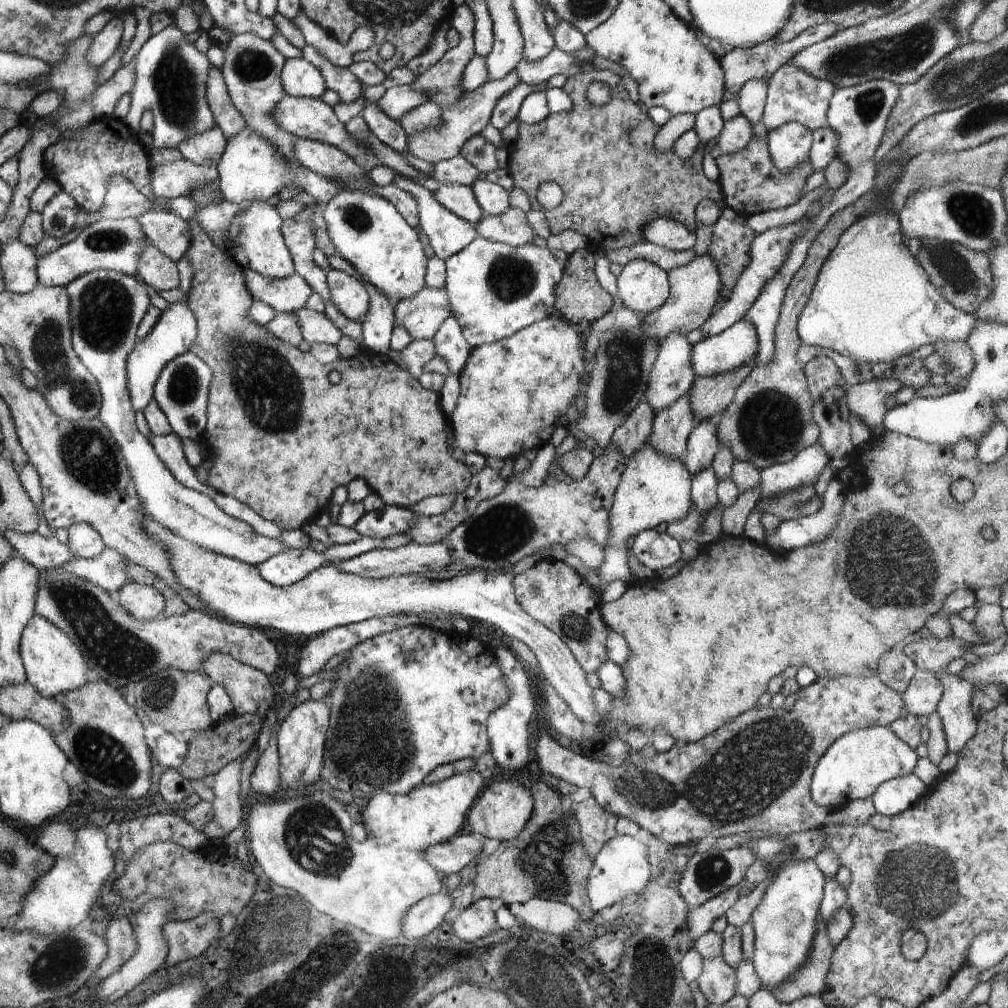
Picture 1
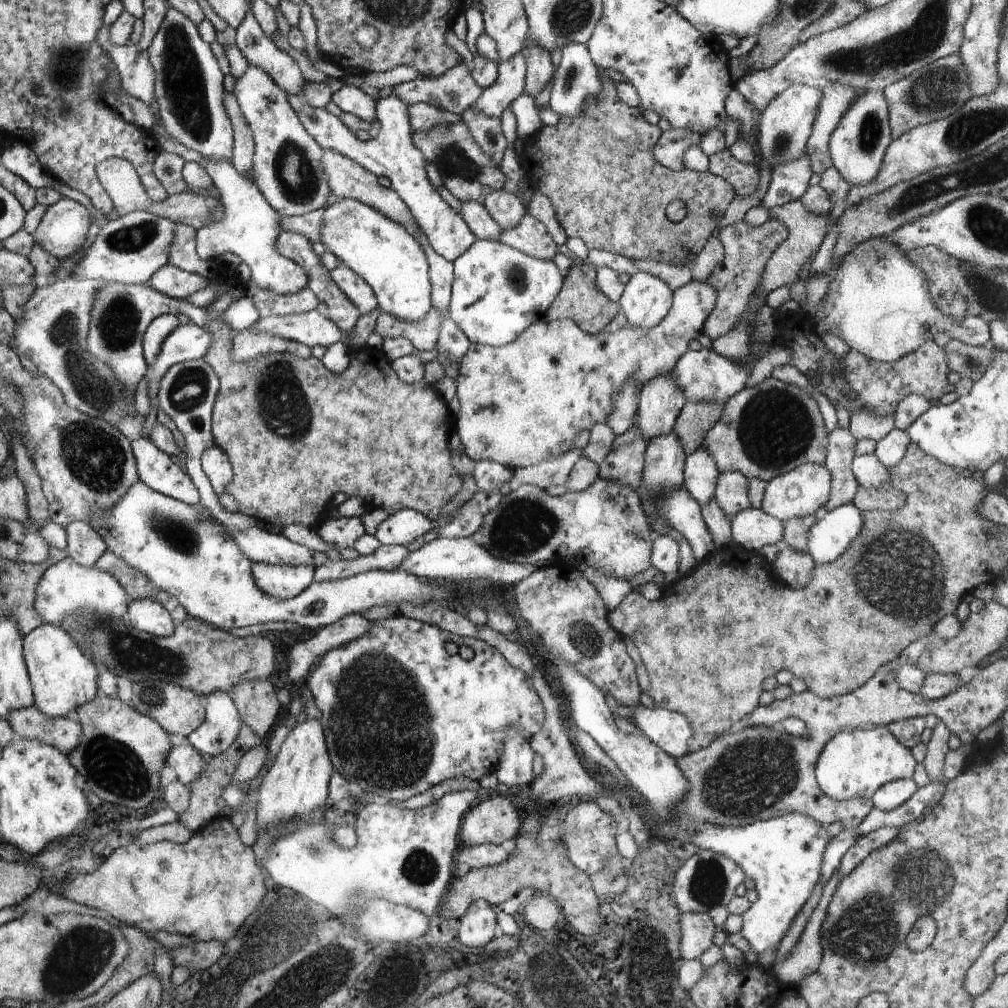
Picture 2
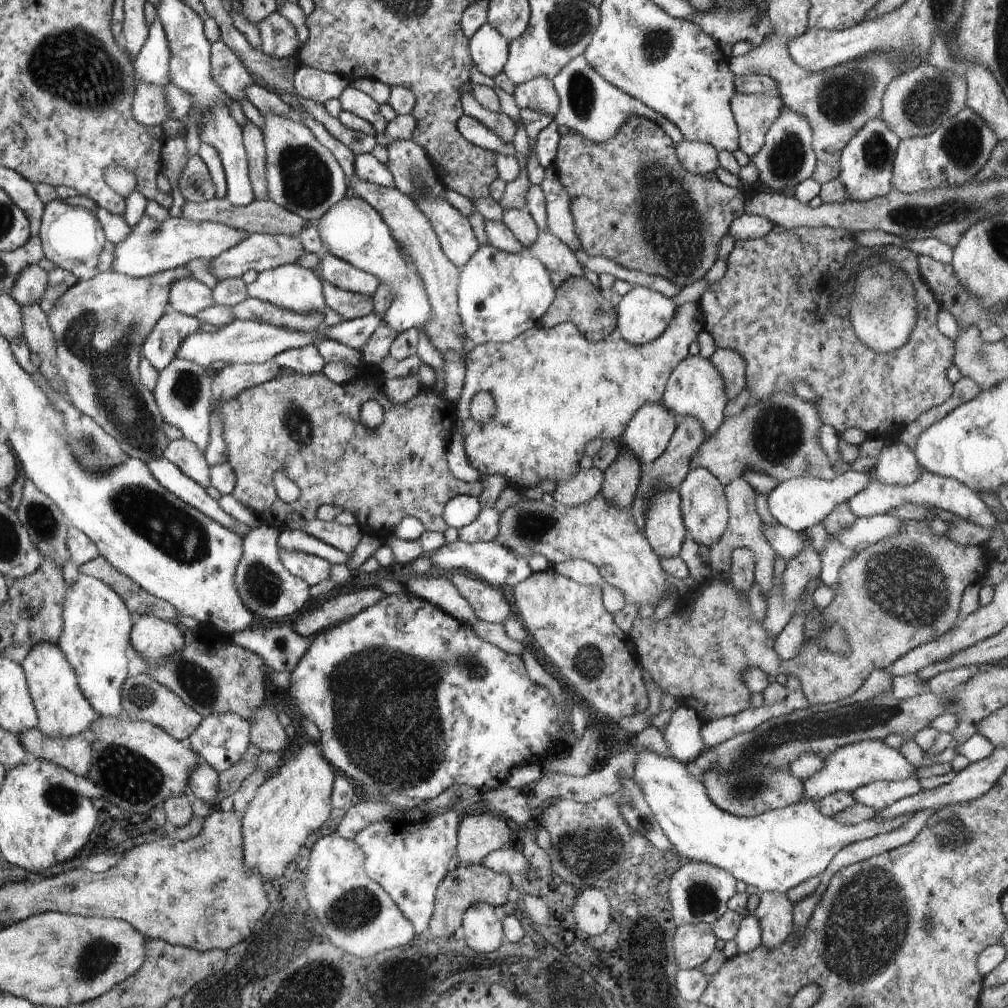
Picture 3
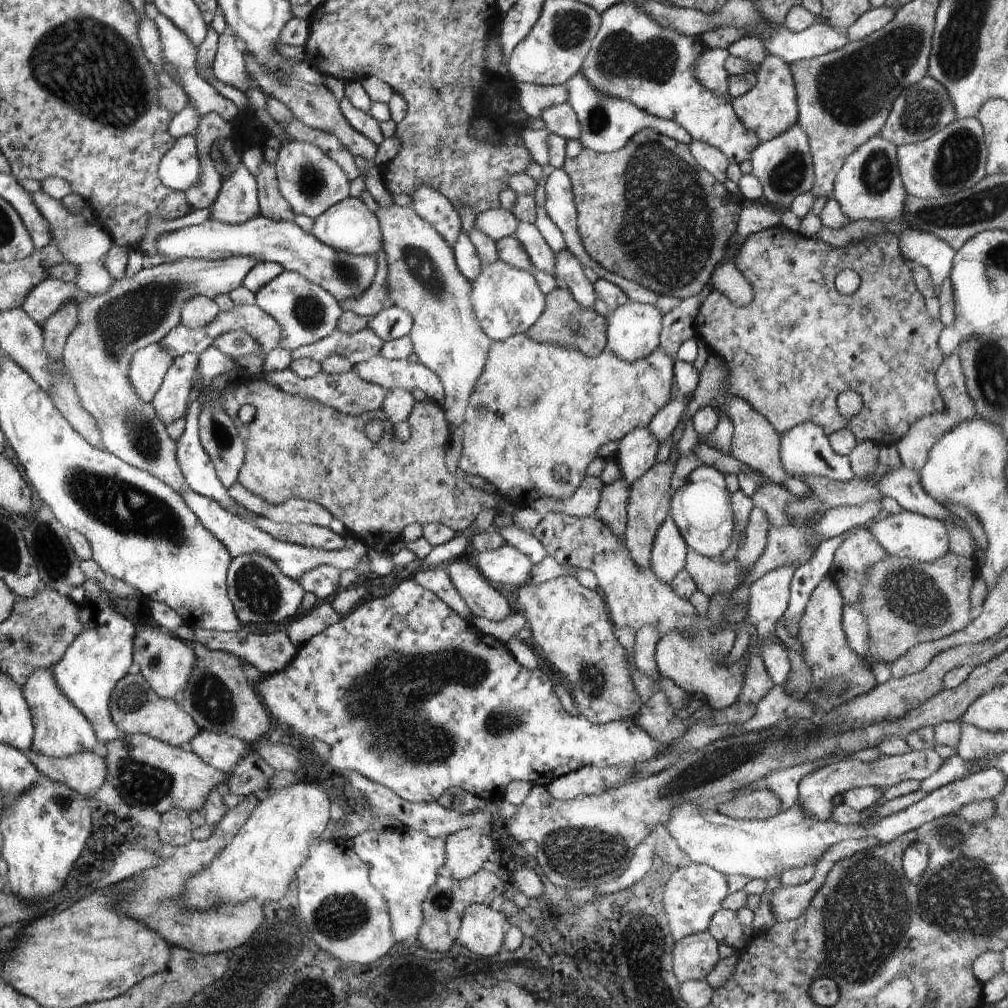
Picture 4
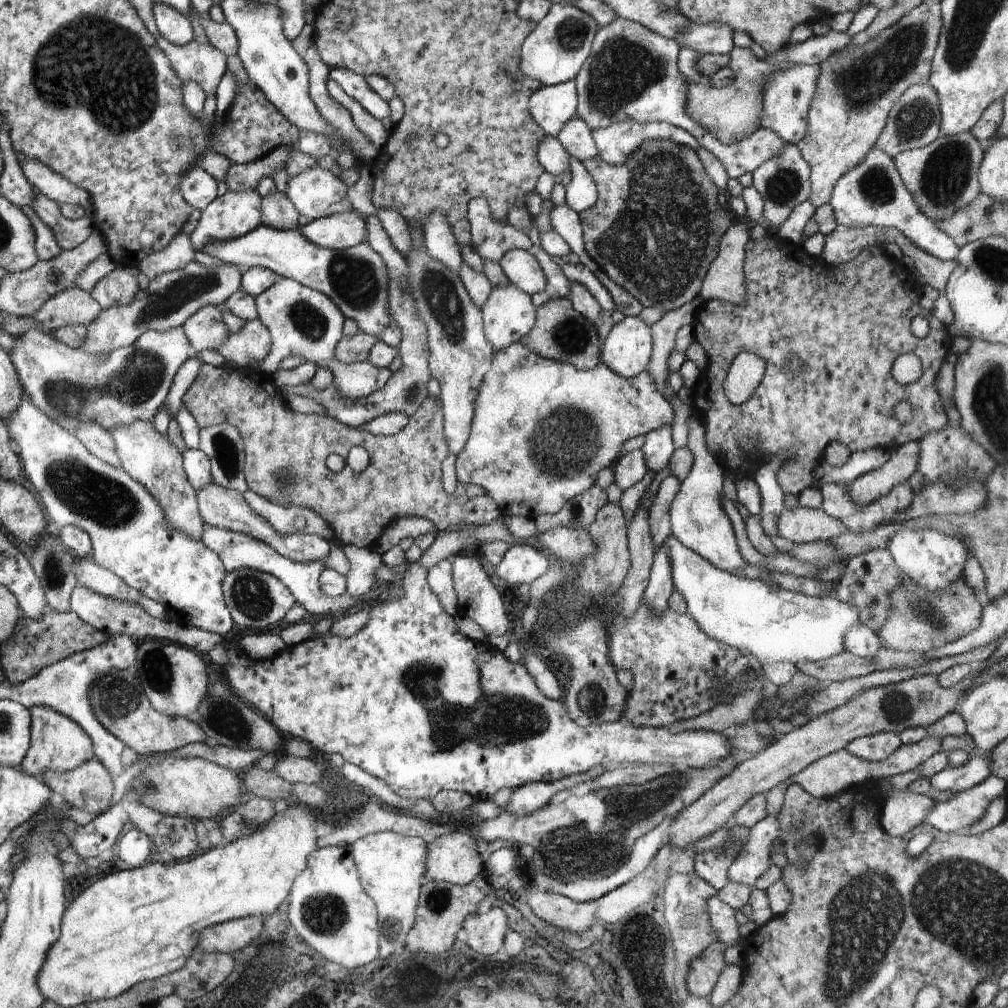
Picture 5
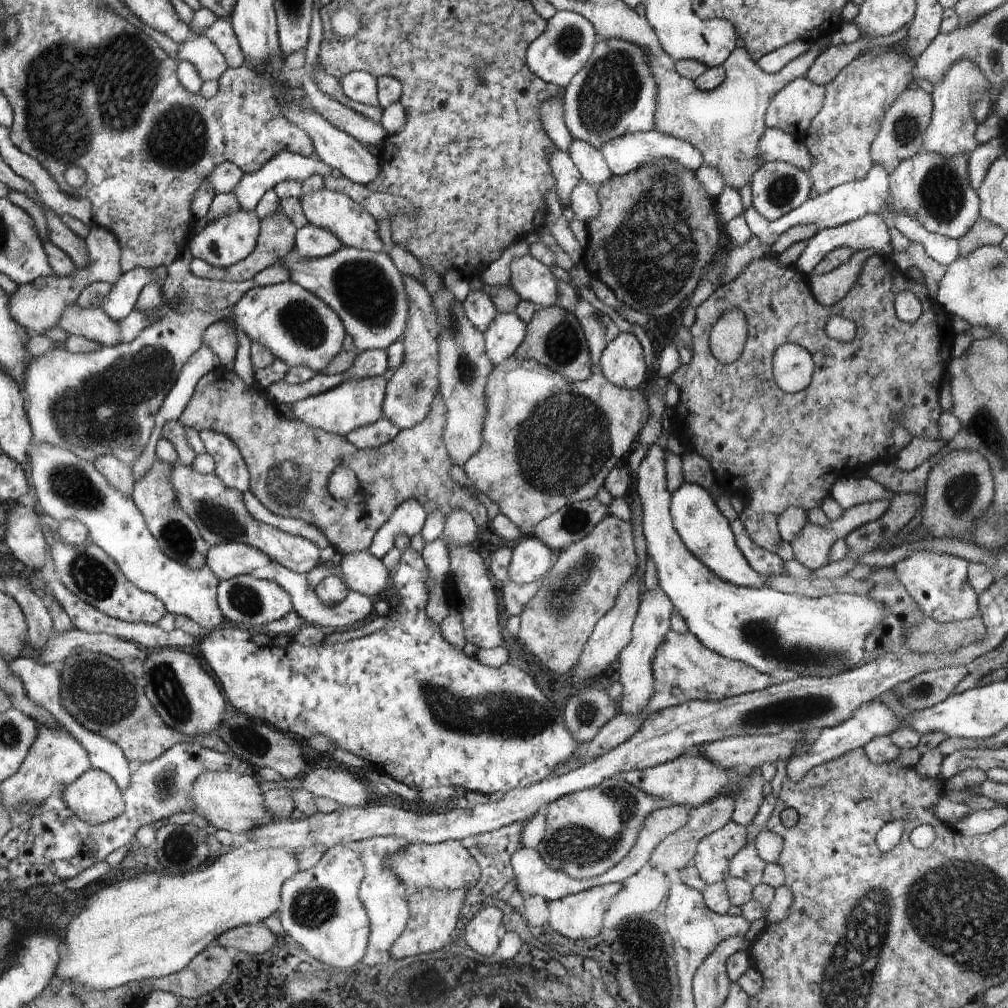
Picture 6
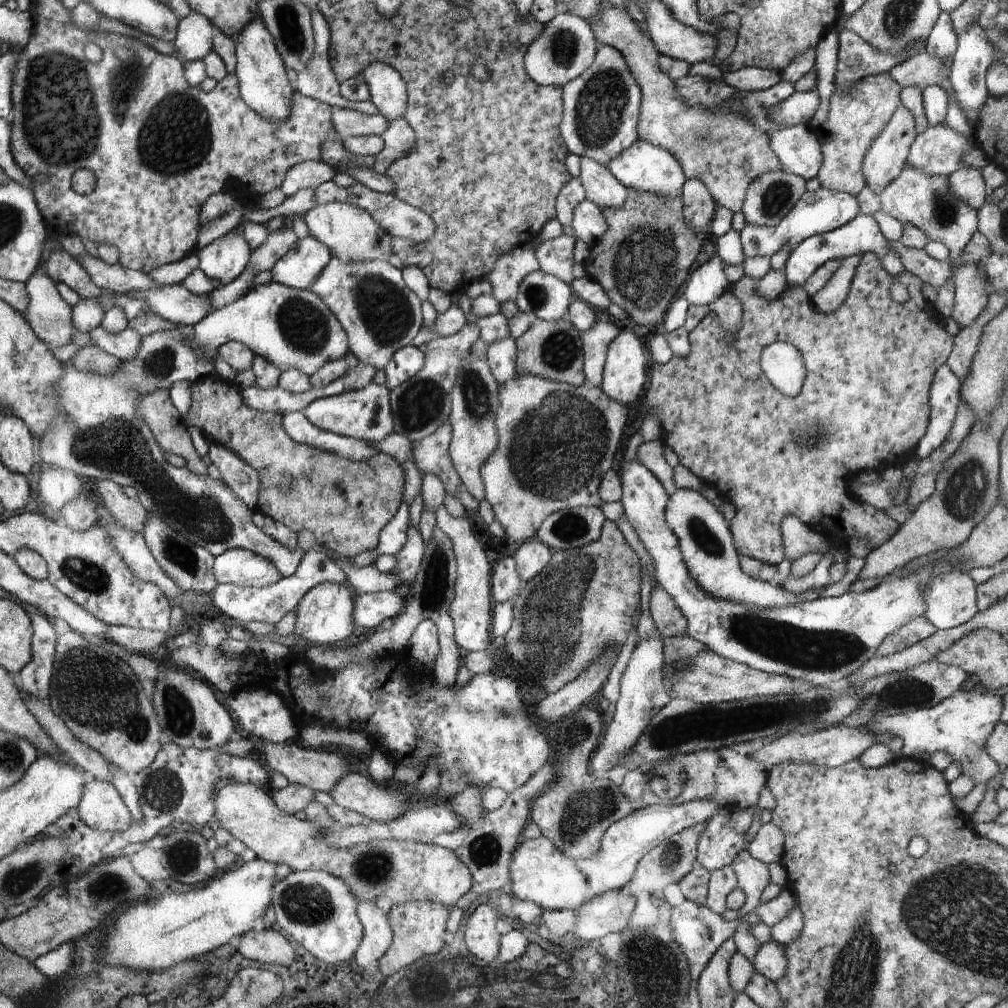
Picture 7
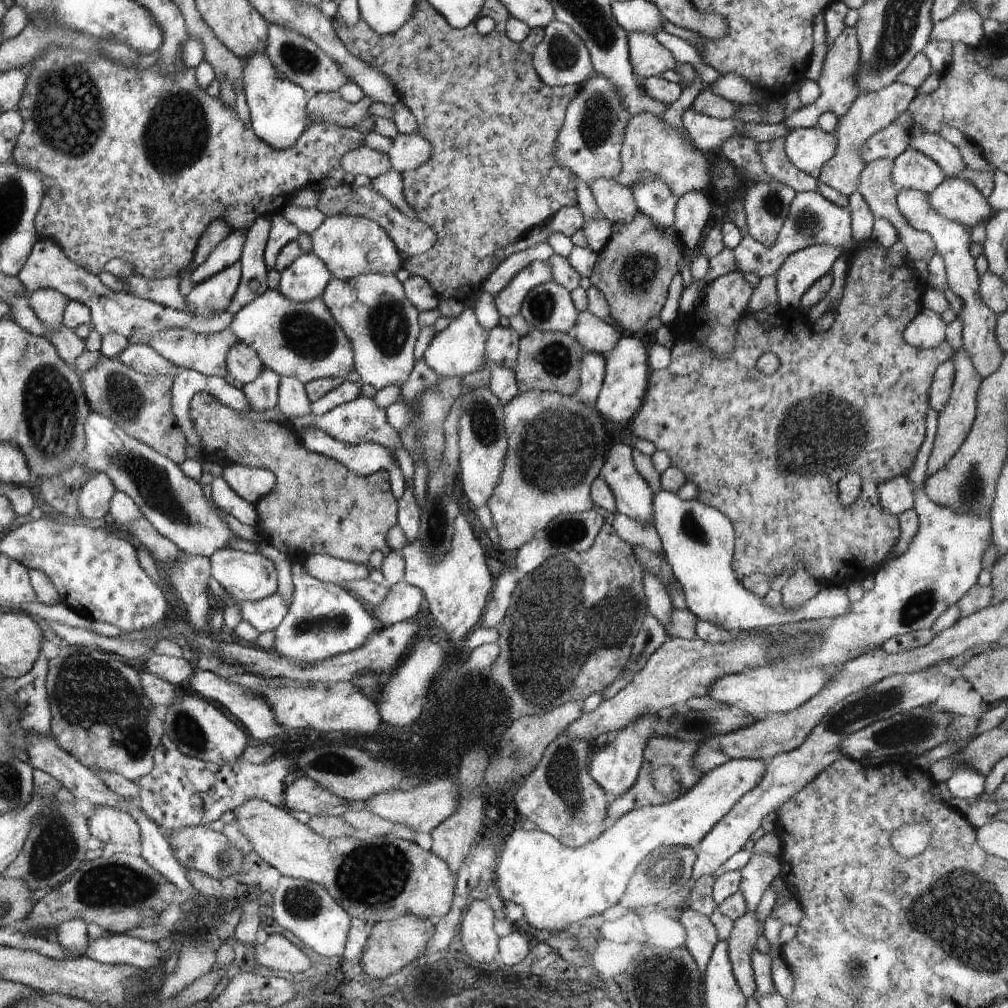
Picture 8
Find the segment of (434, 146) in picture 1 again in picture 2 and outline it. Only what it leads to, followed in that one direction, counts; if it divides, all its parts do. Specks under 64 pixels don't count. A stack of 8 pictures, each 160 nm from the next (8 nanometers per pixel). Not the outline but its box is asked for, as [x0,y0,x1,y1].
[472,51,527,117]

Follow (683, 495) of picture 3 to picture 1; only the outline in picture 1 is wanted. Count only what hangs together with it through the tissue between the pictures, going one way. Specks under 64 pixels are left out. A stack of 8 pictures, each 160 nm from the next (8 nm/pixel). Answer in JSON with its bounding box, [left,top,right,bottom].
[682,421,721,477]

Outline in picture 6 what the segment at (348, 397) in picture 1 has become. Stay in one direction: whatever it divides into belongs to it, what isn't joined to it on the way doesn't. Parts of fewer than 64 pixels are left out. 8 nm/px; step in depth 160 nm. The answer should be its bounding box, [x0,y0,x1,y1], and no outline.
[179,366,490,556]

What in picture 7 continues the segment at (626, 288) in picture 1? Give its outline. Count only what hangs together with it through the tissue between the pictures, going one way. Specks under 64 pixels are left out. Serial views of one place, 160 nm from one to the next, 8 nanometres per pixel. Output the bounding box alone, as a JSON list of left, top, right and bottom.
[602,327,646,408]

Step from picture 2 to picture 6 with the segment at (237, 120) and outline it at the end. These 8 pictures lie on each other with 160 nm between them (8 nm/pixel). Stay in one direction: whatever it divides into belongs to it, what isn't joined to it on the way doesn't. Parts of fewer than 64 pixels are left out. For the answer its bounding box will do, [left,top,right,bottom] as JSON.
[189,208,297,283]

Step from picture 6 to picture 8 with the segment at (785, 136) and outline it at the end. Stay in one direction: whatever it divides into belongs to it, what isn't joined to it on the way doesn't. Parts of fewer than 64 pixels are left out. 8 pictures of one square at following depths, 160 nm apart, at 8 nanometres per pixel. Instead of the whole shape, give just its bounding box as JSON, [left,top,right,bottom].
[785,126,837,178]

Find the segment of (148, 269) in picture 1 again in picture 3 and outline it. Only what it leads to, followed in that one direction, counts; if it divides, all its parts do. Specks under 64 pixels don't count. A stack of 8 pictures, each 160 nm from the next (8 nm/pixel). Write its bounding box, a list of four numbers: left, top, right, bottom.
[168,277,214,317]

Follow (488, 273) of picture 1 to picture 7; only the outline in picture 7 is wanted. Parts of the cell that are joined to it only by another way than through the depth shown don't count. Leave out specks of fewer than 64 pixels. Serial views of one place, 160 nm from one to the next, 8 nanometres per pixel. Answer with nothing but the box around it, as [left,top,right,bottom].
[487,336,517,386]

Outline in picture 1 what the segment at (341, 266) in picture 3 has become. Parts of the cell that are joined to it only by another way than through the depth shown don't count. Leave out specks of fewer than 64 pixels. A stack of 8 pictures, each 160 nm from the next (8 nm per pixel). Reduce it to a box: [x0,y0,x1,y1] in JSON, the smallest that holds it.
[327,268,369,324]

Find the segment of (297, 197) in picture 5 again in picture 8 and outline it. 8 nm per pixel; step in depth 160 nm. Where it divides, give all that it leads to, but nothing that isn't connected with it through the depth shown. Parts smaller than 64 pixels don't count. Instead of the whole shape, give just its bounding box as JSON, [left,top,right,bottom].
[310,217,403,281]

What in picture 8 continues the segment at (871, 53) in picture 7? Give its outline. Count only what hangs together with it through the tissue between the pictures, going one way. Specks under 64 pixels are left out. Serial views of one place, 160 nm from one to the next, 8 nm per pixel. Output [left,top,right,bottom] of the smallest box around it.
[783,27,859,130]

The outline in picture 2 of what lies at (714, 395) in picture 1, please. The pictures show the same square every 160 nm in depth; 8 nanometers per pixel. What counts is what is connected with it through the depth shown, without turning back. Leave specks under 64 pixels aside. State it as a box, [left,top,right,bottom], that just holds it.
[673,403,723,457]

